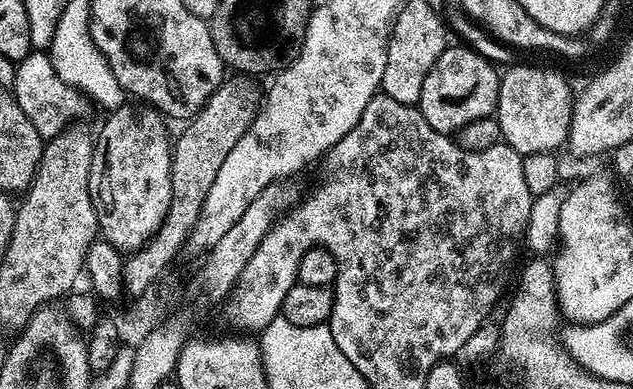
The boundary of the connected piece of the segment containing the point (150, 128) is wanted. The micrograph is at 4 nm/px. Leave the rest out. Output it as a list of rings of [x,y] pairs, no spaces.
[[[128,101],[125,102],[123,107],[116,108],[107,116],[108,120],[100,127],[100,135],[95,136],[94,146],[92,149],[92,168],[90,169],[90,185],[94,192],[96,200],[96,216],[100,222],[99,234],[102,236],[103,242],[114,245],[121,253],[136,252],[140,248],[146,246],[151,238],[154,237],[159,227],[166,219],[167,210],[170,209],[171,203],[171,171],[172,171],[172,154],[173,154],[173,140],[169,137],[168,140],[168,127],[165,116],[161,115],[155,107],[143,101]]]

